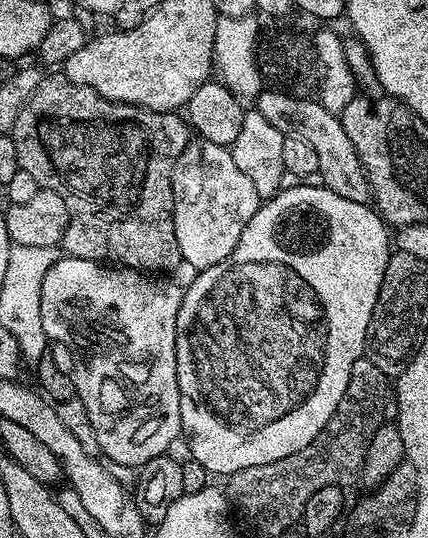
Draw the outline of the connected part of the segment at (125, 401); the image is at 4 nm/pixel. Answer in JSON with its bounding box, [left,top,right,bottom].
[40,255,183,467]

